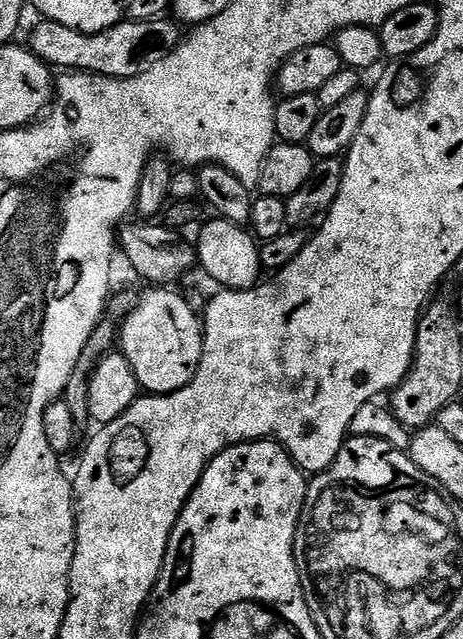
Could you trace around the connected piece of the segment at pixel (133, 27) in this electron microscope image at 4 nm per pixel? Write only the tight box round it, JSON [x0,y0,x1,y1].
[27,18,183,80]

